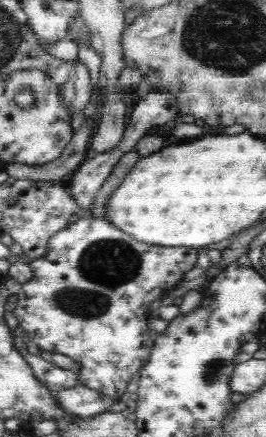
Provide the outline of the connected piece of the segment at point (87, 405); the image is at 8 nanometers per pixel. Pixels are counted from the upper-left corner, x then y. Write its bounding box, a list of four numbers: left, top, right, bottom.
[57,386,121,416]

